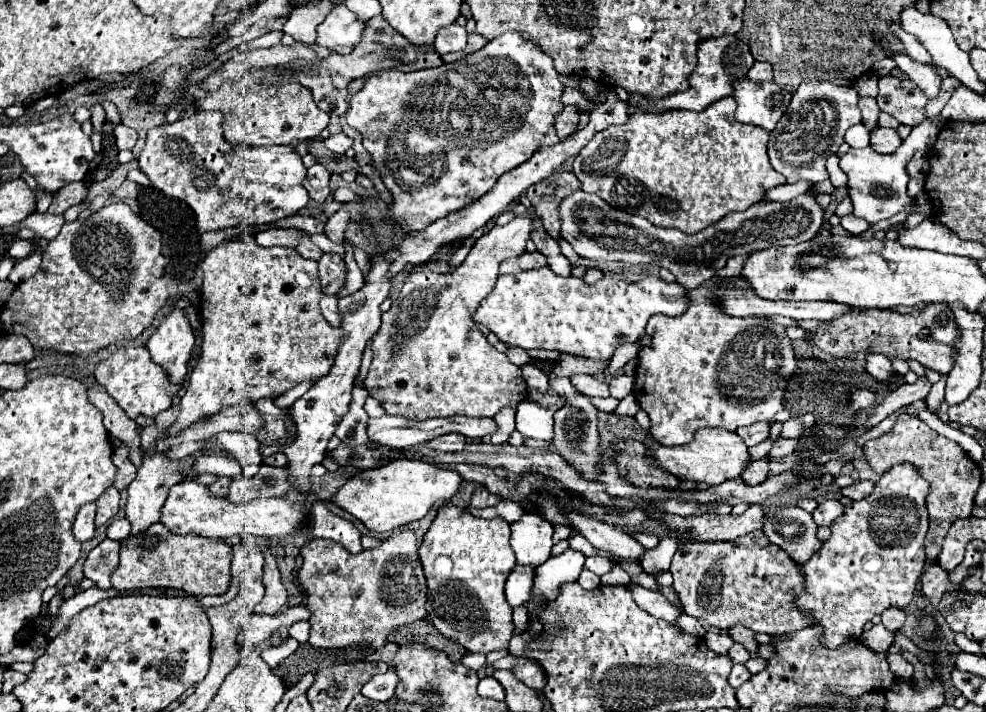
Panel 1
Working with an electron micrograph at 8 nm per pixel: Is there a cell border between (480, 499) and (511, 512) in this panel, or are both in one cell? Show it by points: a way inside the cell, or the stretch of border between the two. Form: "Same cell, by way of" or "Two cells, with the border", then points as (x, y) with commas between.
Two cells, with the border (469, 506), (478, 509), (483, 509), (486, 507), (495, 506), (501, 500)

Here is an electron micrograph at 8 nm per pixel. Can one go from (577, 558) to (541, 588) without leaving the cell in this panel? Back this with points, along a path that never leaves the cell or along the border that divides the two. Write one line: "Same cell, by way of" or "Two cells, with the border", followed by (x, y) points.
Same cell, by way of (559, 568)

